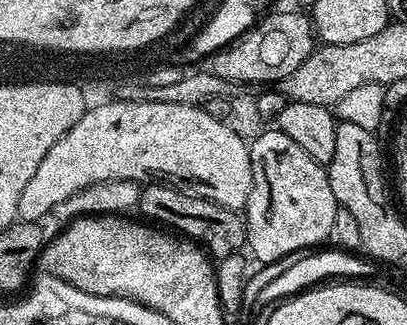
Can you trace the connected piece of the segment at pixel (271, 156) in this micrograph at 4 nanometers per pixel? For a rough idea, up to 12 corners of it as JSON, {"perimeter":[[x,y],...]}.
{"perimeter":[[279,129],[251,140],[246,247],[315,248],[338,206],[328,172]]}

